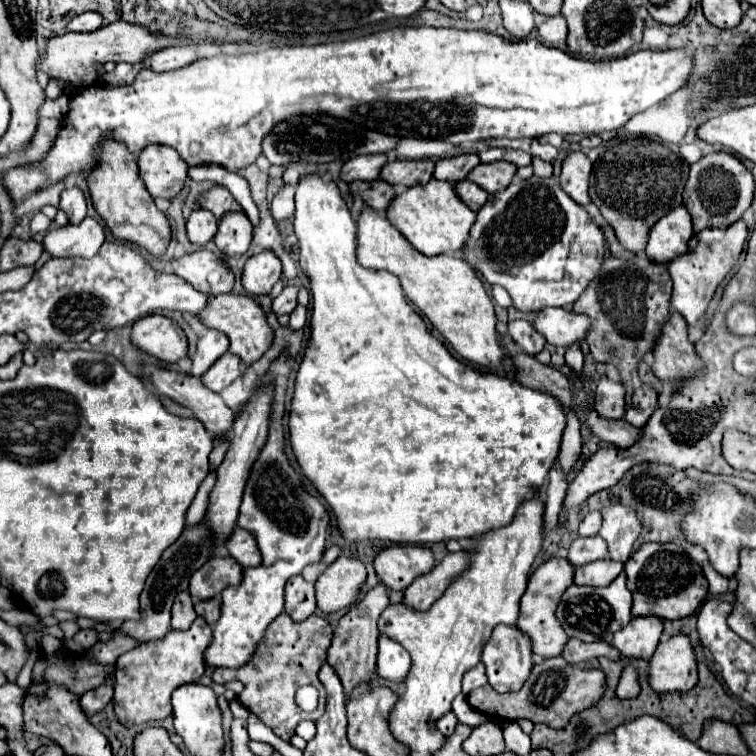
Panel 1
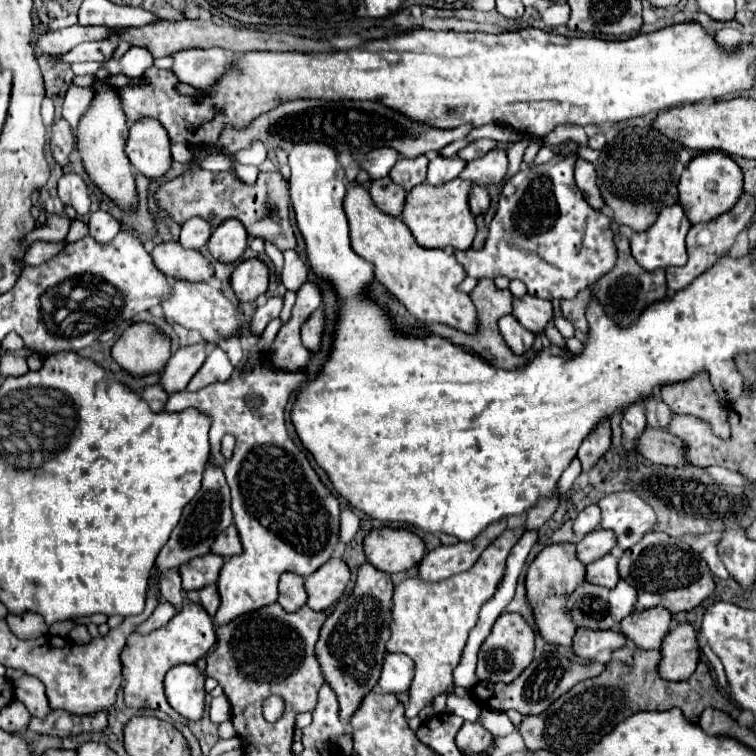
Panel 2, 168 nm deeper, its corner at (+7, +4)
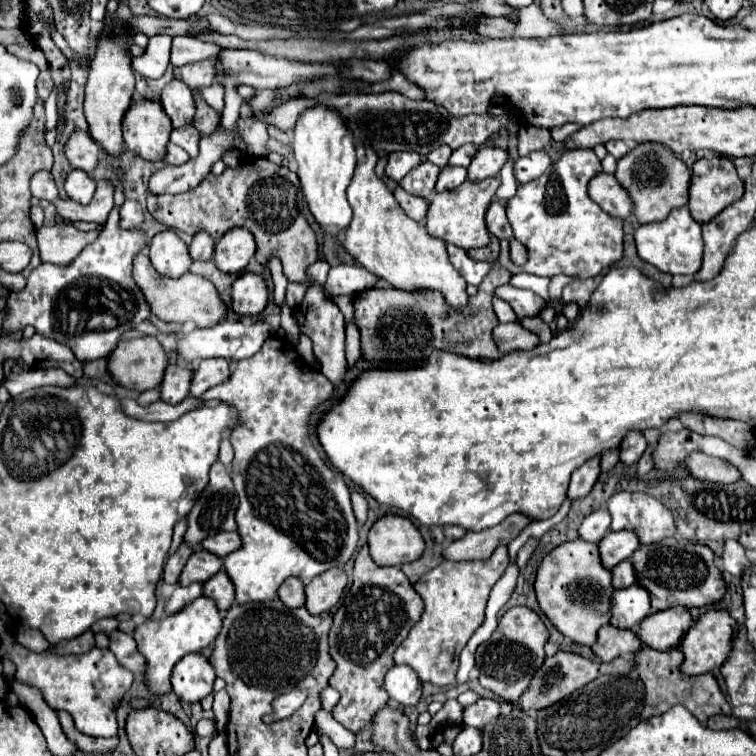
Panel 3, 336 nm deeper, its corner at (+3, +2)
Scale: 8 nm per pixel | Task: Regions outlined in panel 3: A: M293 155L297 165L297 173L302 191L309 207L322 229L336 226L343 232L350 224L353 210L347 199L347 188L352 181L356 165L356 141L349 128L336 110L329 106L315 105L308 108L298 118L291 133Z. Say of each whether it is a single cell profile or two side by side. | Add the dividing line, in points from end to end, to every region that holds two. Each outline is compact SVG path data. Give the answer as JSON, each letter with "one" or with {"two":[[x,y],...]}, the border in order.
{"A":"one"}

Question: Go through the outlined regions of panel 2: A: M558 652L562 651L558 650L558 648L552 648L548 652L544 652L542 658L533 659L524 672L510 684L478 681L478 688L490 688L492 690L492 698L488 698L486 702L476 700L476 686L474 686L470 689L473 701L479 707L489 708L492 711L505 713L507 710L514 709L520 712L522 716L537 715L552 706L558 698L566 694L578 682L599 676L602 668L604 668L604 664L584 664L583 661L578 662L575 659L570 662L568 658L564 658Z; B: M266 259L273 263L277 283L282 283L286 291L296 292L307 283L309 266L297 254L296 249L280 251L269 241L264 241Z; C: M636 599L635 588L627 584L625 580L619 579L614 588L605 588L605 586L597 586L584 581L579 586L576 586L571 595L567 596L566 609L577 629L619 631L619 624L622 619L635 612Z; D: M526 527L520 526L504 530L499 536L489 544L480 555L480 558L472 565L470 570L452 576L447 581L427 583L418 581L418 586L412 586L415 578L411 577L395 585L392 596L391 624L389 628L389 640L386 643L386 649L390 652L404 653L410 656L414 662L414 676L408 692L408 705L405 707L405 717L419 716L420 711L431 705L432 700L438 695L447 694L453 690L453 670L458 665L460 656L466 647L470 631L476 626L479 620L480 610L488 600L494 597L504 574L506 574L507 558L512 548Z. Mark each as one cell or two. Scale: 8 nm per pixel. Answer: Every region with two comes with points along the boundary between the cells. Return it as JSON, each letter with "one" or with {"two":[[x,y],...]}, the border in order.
{"A":"one","B":{"two":[[282,251],[282,267],[281,282]]},"C":"one","D":"one"}

